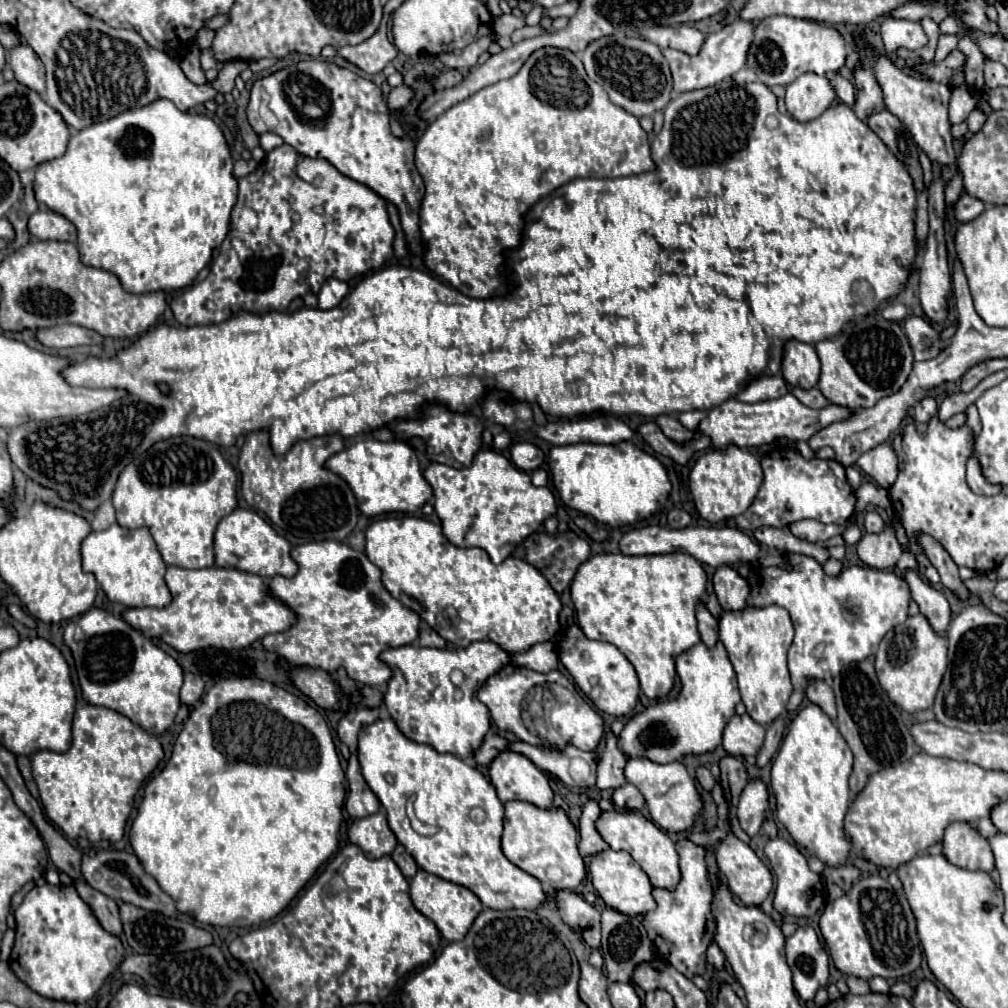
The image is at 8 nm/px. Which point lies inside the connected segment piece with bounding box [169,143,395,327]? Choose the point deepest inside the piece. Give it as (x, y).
(297, 222)

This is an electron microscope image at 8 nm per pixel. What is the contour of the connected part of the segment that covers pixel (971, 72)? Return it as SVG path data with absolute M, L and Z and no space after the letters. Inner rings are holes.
M968 36L959 38L957 48L967 56L964 70L966 84L976 89L982 88L985 84L983 73L984 55Z

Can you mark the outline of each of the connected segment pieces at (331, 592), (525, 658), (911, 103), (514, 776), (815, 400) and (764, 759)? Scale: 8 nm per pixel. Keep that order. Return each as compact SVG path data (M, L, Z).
M313 541L293 547L291 557L299 567L297 575L291 579L281 575L271 577L267 581L267 591L295 613L295 623L287 631L265 635L261 645L267 651L285 657L295 667L315 667L327 671L329 675L335 675L339 667L345 667L347 677L361 687L385 685L391 679L391 669L379 661L379 653L389 647L415 643L419 635L419 615L393 599L381 583L379 569L367 559L365 553L357 553L349 545L339 541Z
M551 642L535 645L535 647L531 647L525 653L515 653L515 655L509 655L509 657L511 657L511 661L515 665L523 665L527 669L543 671L543 673L553 671L559 665L558 653L555 650L554 644Z
M879 55L875 59L873 73L883 91L885 107L895 117L899 117L899 121L909 129L913 141L931 157L931 161L939 161L945 167L943 179L949 181L955 173L955 165L951 165L951 161L955 161L955 149L953 149L953 137L951 137L951 123L947 117L947 107L951 97L949 85L935 83L929 79L909 77L901 69L897 69L887 55Z
M509 749L499 751L489 765L489 779L503 803L519 799L543 809L553 805L553 791L547 775L521 753Z
M793 387L791 393L805 405L813 407L813 409L821 409L823 405L827 405L829 401L823 397L823 393L817 389L817 387L811 387L811 389L801 389L801 387Z
M783 717L775 719L769 727L767 727L767 735L765 735L765 743L763 747L759 749L757 753L757 767L765 767L771 757L775 755L779 743L781 743L781 737L783 737Z

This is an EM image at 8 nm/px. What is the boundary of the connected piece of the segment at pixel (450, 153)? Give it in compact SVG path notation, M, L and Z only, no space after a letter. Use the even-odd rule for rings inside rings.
M557 47L533 51L513 77L481 89L429 123L415 145L415 167L425 181L425 195L419 205L425 267L469 297L487 299L503 295L509 289L503 249L519 245L527 209L549 195L553 185L557 185L553 179L541 179L543 169L553 167L557 153L571 153L571 143L589 145L593 163L591 159L585 163L583 155L579 167L587 171L589 177L627 177L655 169L647 133L641 129L639 121L609 101L603 87L587 77L581 59L573 51Z

